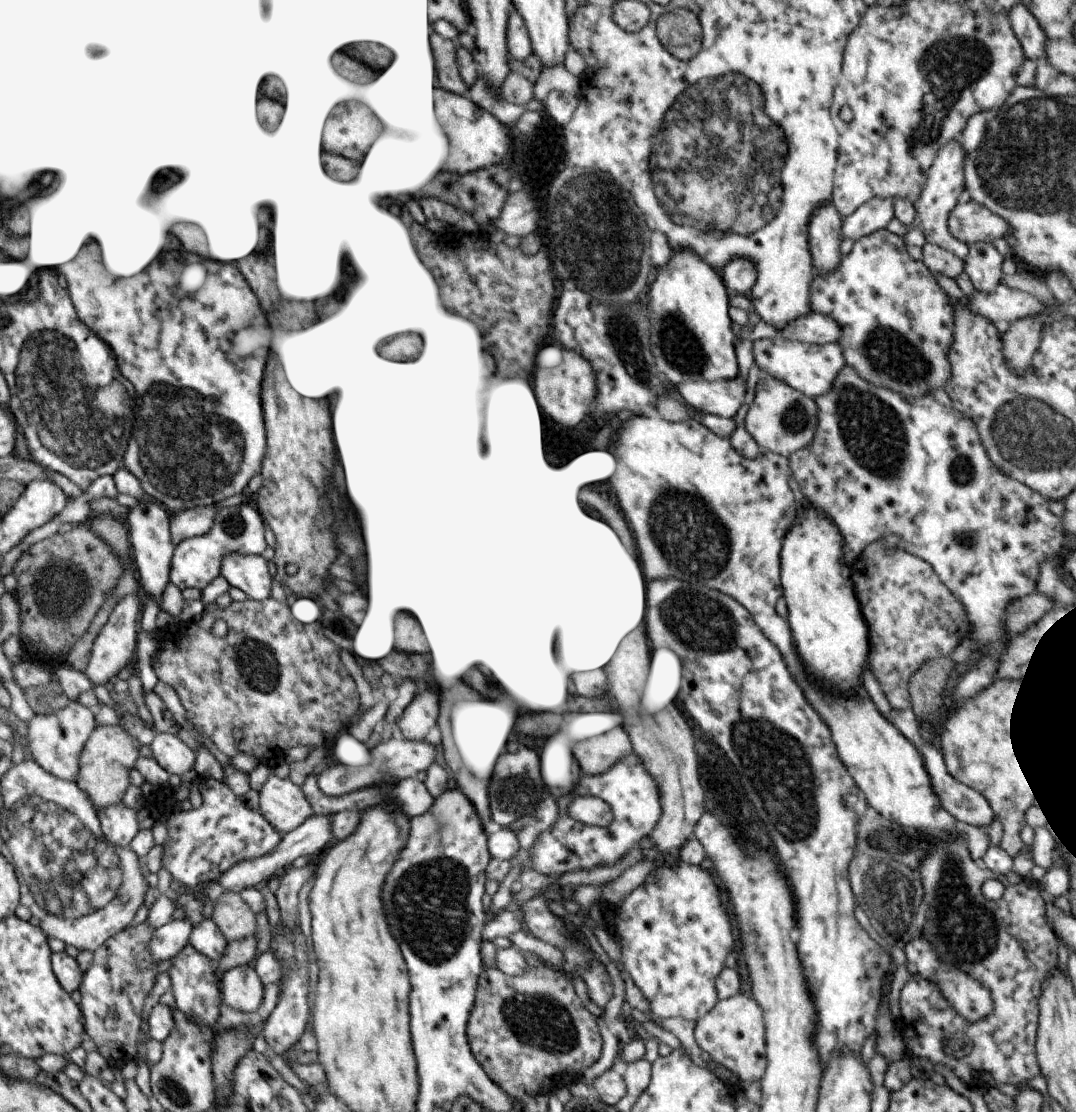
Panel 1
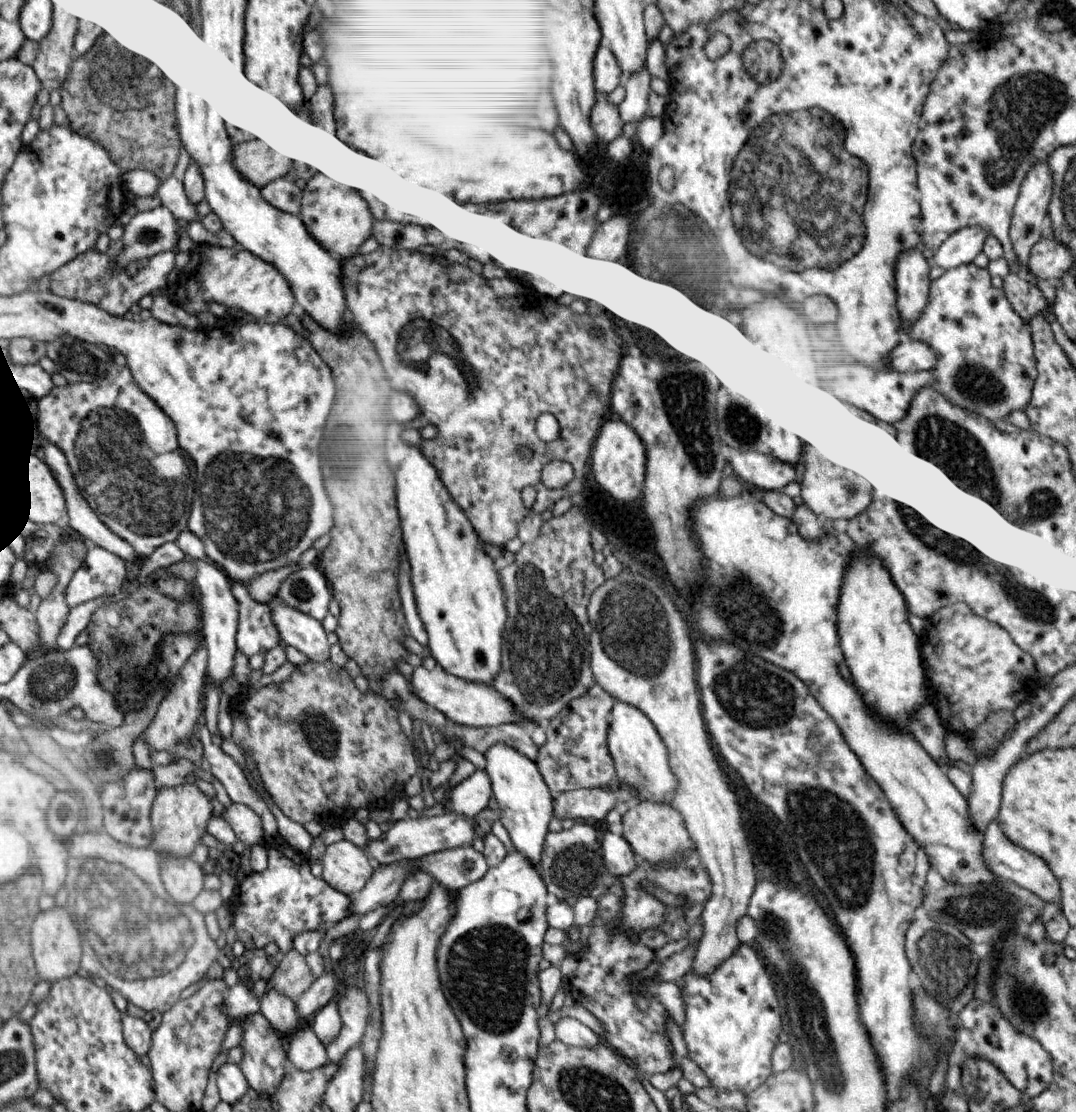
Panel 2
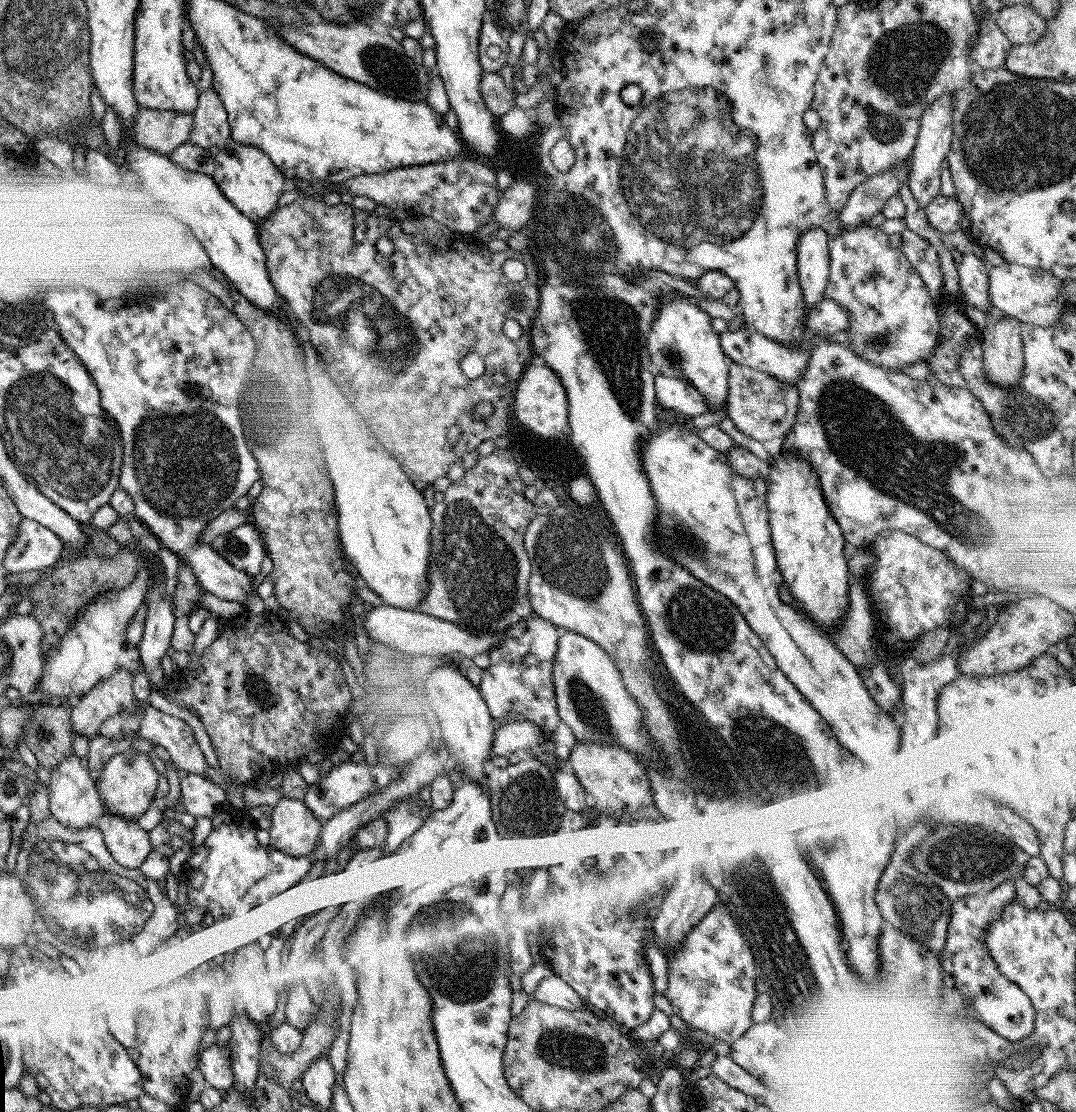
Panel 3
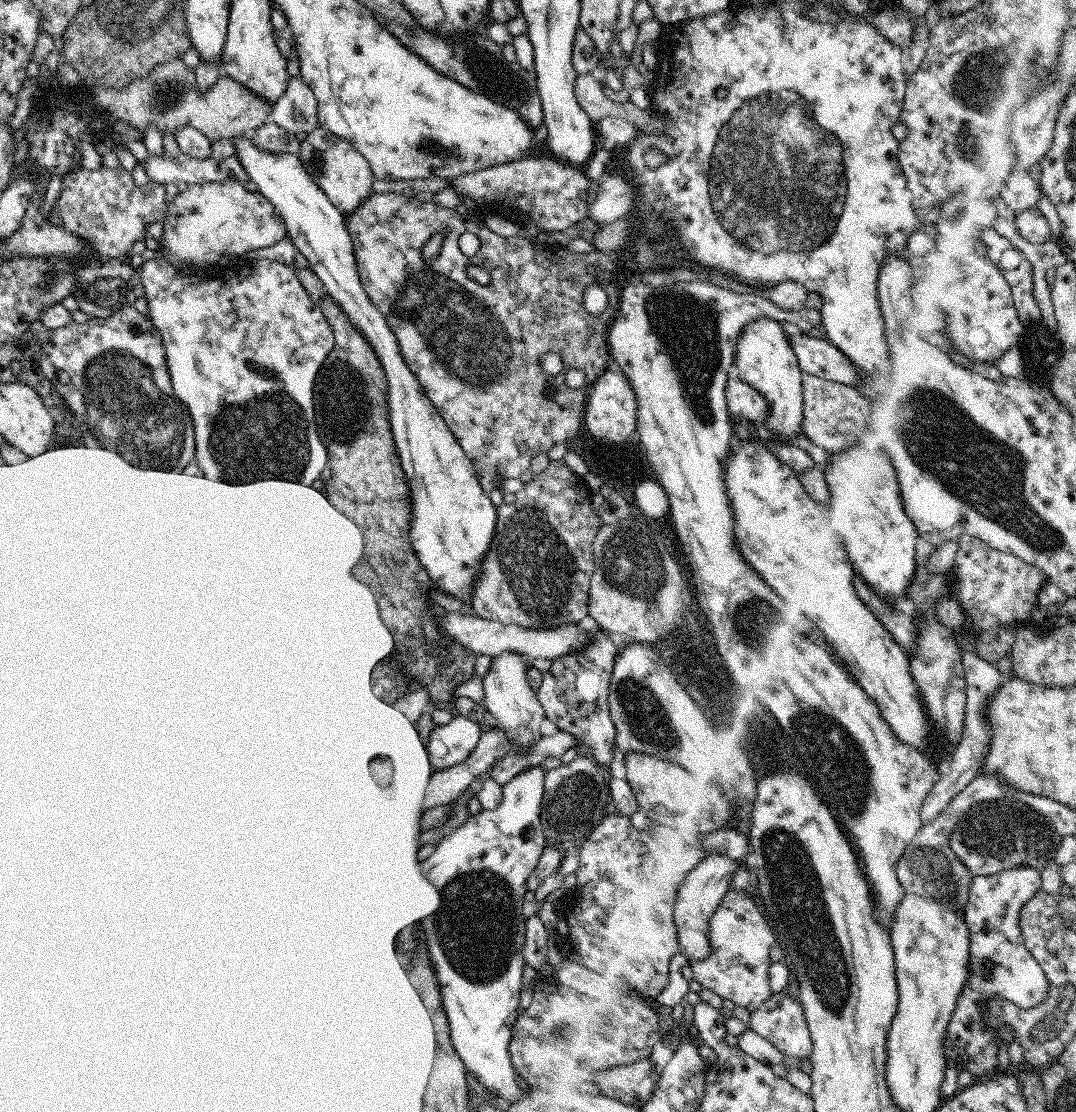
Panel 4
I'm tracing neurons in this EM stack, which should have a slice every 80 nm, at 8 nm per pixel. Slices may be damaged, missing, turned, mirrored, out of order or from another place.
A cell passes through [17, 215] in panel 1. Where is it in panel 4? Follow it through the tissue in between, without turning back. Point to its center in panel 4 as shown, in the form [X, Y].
[159, 169]

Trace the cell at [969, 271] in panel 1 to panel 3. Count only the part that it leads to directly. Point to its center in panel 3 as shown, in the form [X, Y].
[973, 274]

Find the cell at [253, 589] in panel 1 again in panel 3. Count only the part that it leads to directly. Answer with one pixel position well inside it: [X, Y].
[170, 362]

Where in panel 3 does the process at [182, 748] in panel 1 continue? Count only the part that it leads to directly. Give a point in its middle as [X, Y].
[199, 796]

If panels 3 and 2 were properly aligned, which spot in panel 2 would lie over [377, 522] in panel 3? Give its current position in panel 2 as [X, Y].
[449, 582]

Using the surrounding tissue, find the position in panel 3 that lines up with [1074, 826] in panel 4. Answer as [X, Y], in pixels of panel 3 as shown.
[1047, 845]

